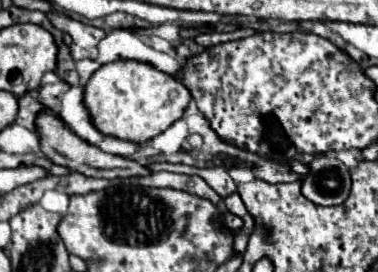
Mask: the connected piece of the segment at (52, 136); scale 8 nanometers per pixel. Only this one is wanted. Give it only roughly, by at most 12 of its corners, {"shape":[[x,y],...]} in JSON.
{"shape":[[54,113],[36,119],[44,155],[90,177],[150,171],[78,139]]}

